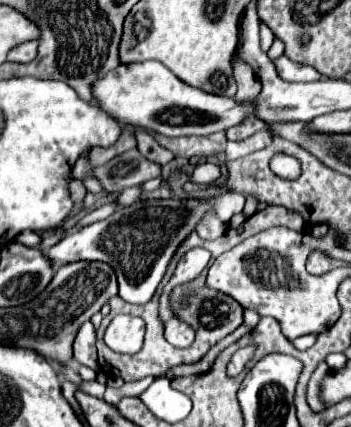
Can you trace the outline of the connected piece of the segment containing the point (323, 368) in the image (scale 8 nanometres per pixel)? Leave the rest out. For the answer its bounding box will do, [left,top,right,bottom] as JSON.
[307,362,329,410]

